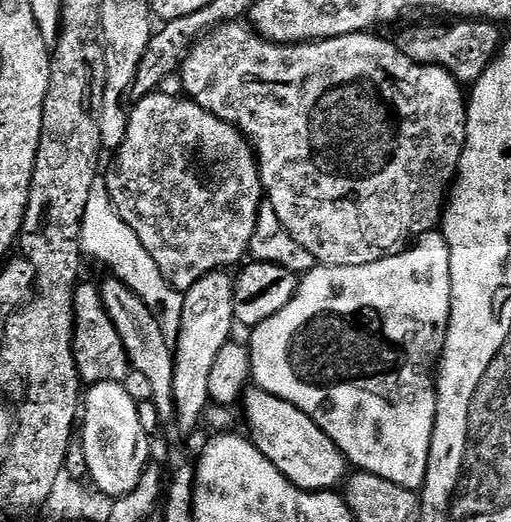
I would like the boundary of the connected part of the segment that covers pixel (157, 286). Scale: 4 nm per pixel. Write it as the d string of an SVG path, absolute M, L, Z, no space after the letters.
M96 177L89 189L79 246L87 258L90 256L106 263L113 270L112 273L116 279L139 296L151 310L155 311L165 341L169 345L175 344L178 340L179 327L183 317L184 295L168 286L154 263L154 259L142 247L136 233L119 217L113 201L109 197L105 178Z

